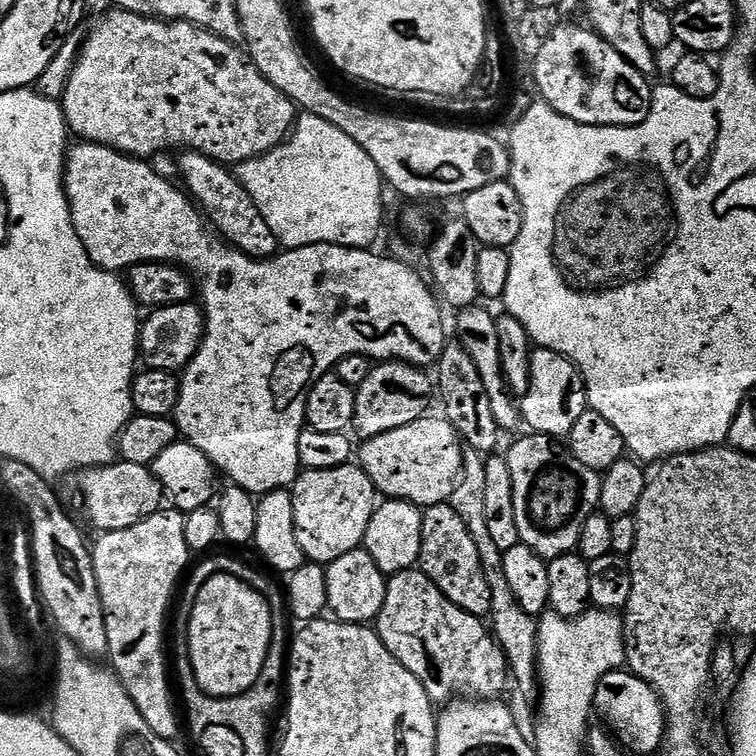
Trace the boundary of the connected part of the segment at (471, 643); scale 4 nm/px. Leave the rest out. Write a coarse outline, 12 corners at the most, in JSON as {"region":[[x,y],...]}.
{"region":[[422,571],[374,630],[433,705],[499,697],[506,654]]}

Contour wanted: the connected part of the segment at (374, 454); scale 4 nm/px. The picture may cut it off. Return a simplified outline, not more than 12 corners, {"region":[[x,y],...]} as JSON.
{"region":[[425,414],[359,445],[381,497],[451,501],[466,448]]}

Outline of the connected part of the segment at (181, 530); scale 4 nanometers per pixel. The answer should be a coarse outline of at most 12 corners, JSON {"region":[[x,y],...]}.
{"region":[[183,512],[97,535],[111,671],[177,739],[164,619],[189,567]]}

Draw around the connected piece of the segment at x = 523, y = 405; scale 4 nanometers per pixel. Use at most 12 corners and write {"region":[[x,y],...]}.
{"region":[[536,348],[519,401],[533,433],[567,438],[589,411],[571,360]]}

